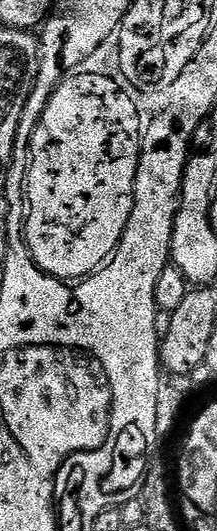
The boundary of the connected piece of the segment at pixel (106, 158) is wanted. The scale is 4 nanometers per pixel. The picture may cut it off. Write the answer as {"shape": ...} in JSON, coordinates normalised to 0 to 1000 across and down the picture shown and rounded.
{"shape":[[[327,137],[295,147],[290,154],[235,173],[226,190],[207,198],[207,213],[180,222],[175,235],[157,243],[152,258],[143,260],[143,299],[138,311],[124,316],[124,395],[115,401],[111,414],[111,435],[120,439],[124,467],[138,471],[143,482],[157,484],[161,495],[189,505],[194,510],[226,514],[235,520],[253,520],[267,525],[295,529],[359,529],[378,524],[433,516],[438,510],[456,508],[479,495],[498,493],[512,482],[525,478],[535,461],[553,458],[558,446],[571,443],[576,427],[590,422],[594,407],[613,397],[613,379],[622,377],[622,348],[627,348],[627,326],[631,311],[622,299],[631,299],[631,213],[622,209],[521,209],[521,179],[539,175],[539,166],[553,158],[535,151],[512,151],[493,141],[364,141],[382,137]]]}

